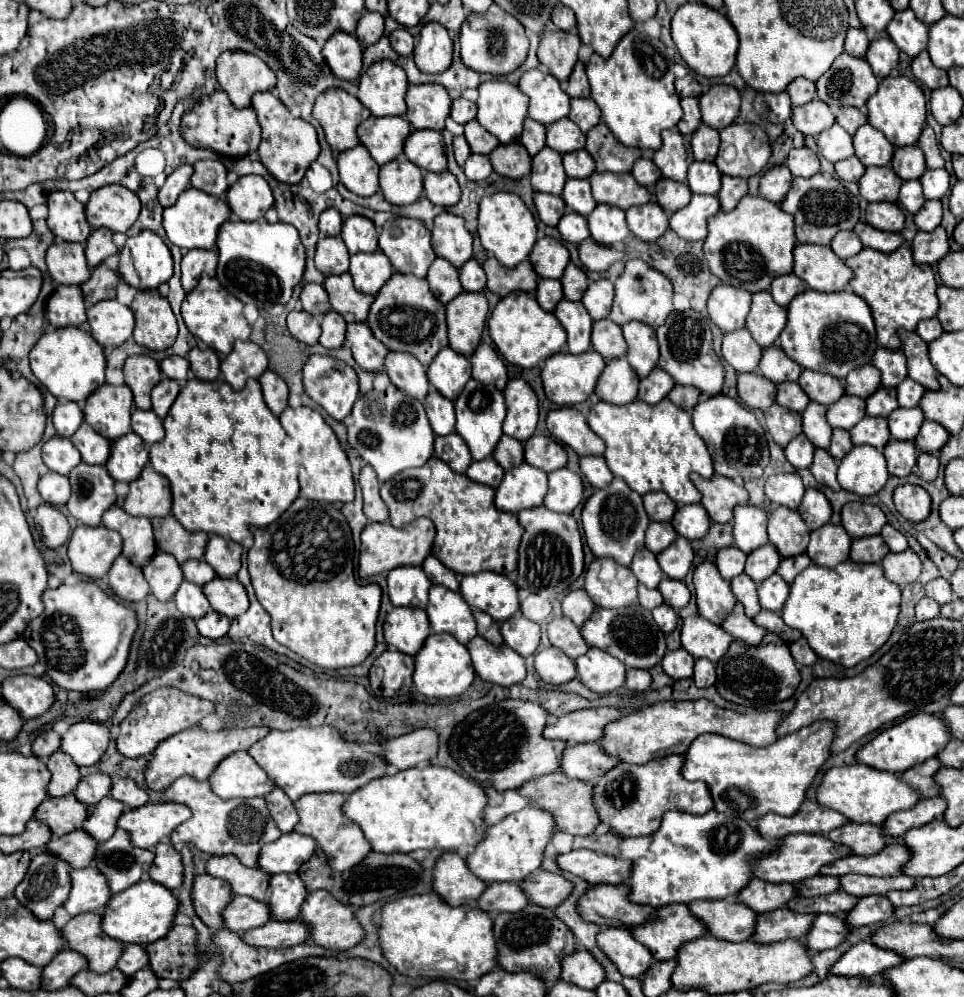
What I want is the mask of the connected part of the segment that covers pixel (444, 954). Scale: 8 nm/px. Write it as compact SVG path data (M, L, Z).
M434 892L388 902L380 916L380 946L398 972L412 978L478 980L498 966L492 918L476 906L450 906Z

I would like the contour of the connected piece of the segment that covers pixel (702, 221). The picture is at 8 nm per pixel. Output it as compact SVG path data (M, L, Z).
M692 196L690 204L670 216L670 228L684 240L704 240L706 220L720 210L716 196Z

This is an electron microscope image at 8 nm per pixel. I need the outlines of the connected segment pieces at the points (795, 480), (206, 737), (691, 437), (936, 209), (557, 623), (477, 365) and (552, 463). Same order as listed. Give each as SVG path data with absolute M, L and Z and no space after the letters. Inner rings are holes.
M776 474L766 480L766 496L774 504L798 508L804 494L804 484L798 474Z
M188 728L168 740L164 740L158 750L154 750L150 766L146 768L146 786L150 790L164 790L168 788L176 778L180 776L194 776L196 780L208 780L216 766L228 758L234 752L248 750L254 742L262 740L270 728L230 728L230 730L218 730L218 732L206 732L202 728Z
M668 398L658 404L634 400L624 406L598 402L588 414L588 426L606 442L604 458L610 468L612 456L612 474L622 478L634 492L646 494L652 490L662 490L678 506L700 502L700 492L692 486L690 472L710 478L714 468L710 452L692 428L690 414L686 410L680 410Z
M926 200L924 206L914 216L914 222L916 222L918 230L924 230L924 232L934 230L940 224L940 220L942 220L942 204L940 204L940 200Z
M568 618L552 620L548 624L548 638L552 646L560 648L570 658L578 658L580 654L586 654L588 650L588 644L584 642L580 630Z
M480 344L476 352L470 356L470 362L472 362L472 378L494 384L496 388L504 390L508 382L508 372L500 354L492 346Z
M532 436L524 444L524 458L528 464L546 472L564 468L568 460L566 450L554 438L548 438L548 436Z

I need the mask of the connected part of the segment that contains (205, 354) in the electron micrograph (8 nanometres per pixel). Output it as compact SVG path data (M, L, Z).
M192 348L188 352L188 360L190 360L190 370L194 372L196 378L200 380L216 380L220 376L220 358L214 350L206 348Z

